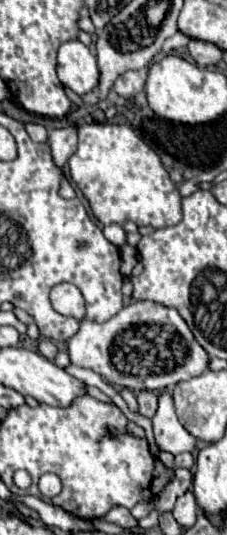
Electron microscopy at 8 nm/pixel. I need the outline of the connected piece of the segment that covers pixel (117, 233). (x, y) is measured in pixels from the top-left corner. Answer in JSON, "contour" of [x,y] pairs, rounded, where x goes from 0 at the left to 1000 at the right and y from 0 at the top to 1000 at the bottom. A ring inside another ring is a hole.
{"contour":[[[511,417],[458,424],[458,443],[467,443],[485,454],[502,454],[511,462],[537,462],[537,458],[555,454],[555,432],[546,432],[529,421],[511,421]]]}

